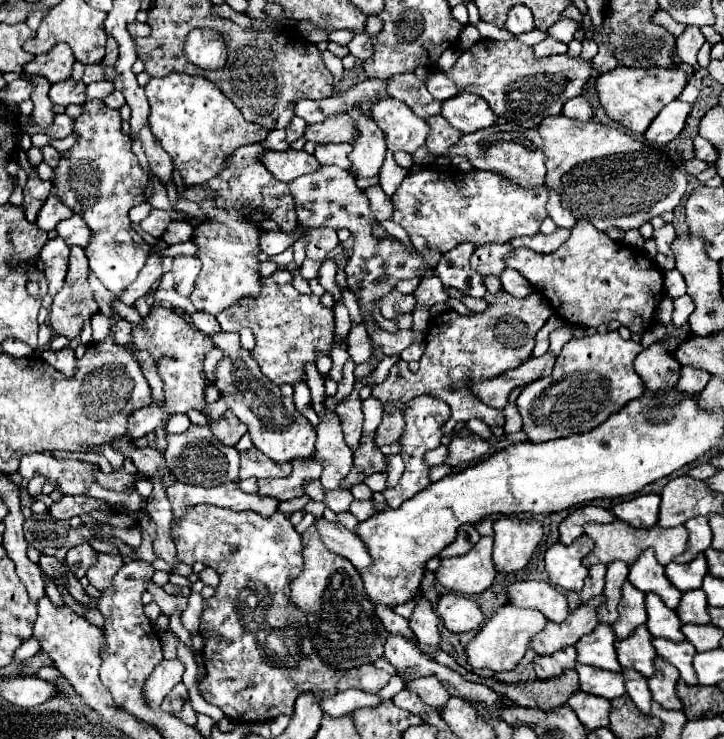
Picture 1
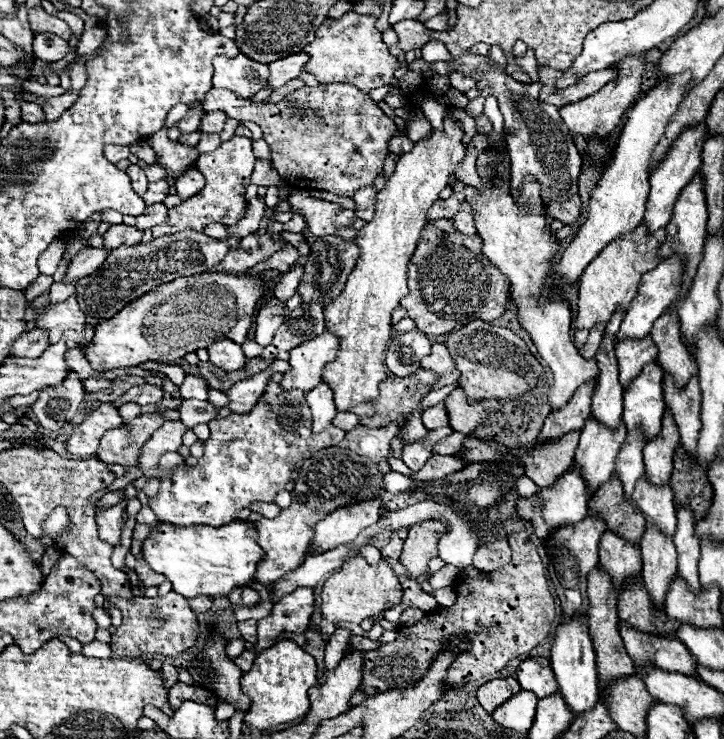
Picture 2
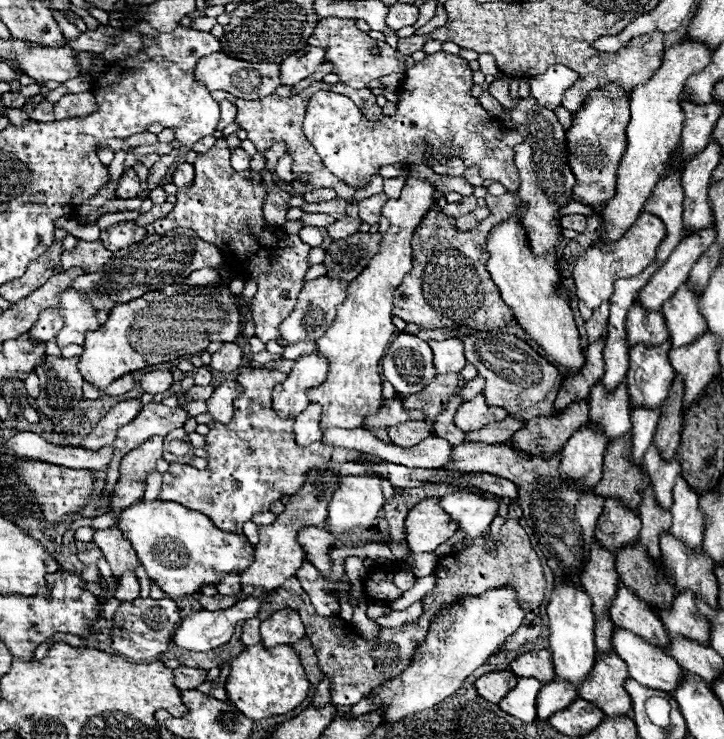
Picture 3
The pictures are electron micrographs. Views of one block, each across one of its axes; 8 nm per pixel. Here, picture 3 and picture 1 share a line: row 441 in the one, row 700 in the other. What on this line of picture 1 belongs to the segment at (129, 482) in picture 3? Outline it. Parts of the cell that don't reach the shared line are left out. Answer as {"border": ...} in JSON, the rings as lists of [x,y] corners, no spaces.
{"border":[[[174,658],[174,660],[162,660],[152,676],[148,678],[148,684],[144,684],[144,698],[148,700],[148,704],[152,704],[154,708],[162,704],[162,700],[166,698],[166,694],[182,680],[184,674],[184,664]]]}

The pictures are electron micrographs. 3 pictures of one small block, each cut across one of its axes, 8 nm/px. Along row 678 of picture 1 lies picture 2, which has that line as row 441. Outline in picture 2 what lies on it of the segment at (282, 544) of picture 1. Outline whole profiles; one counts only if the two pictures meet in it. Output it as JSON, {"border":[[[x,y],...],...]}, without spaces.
{"border":[[[272,374],[264,394],[248,414],[230,414],[222,420],[210,422],[210,436],[208,440],[204,440],[204,456],[200,458],[198,466],[192,468],[182,462],[172,470],[168,478],[160,480],[158,494],[154,498],[148,498],[148,504],[156,512],[158,520],[178,526],[226,526],[232,520],[238,520],[238,512],[242,508],[248,508],[254,502],[274,502],[280,490],[292,490],[304,460],[308,460],[316,450],[322,450],[324,446],[336,446],[344,438],[344,432],[332,424],[320,434],[312,434],[312,420],[310,416],[306,416],[308,406],[302,406],[302,402],[306,400],[304,394],[298,394],[298,398],[288,398],[290,392],[284,392],[278,386],[280,380],[282,374]]]}

